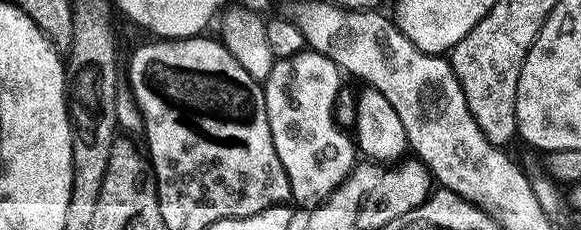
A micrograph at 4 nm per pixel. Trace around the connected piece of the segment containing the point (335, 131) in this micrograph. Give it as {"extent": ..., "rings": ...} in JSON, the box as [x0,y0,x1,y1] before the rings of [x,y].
{"extent":[262,49,358,213],"rings":[[[305,49],[301,55],[277,59],[270,77],[262,83],[274,149],[290,177],[291,202],[297,208],[305,207],[308,213],[321,207],[358,166],[358,144],[336,120],[336,105],[342,94],[340,79],[337,63]]]}

